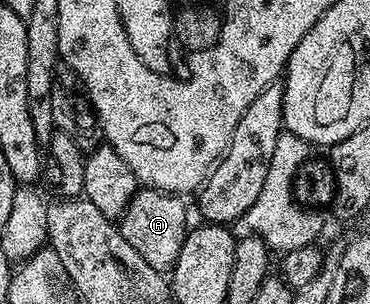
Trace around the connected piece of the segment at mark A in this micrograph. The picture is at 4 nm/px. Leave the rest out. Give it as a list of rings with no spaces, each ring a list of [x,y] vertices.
[[[139,187],[132,198],[128,210],[122,215],[120,227],[124,242],[152,266],[152,270],[163,274],[173,269],[176,258],[180,258],[180,246],[184,246],[188,223],[186,224],[186,204],[181,195],[161,192],[158,188]]]

